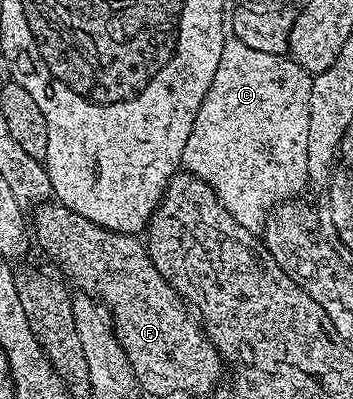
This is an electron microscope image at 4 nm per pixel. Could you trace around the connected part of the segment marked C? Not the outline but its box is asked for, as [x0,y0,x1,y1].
[181,37,313,232]

